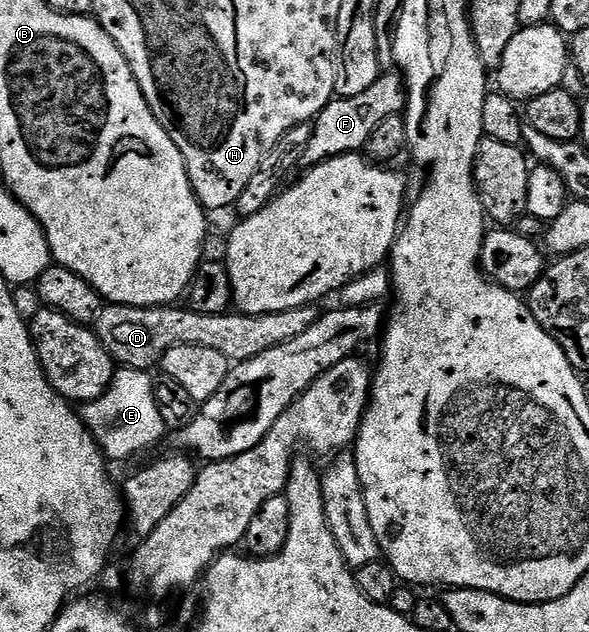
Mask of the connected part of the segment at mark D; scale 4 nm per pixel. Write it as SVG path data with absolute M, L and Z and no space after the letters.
M114 303L102 306L97 315L95 334L114 364L134 367L137 371L156 368L167 349L175 349L175 345L203 345L203 349L215 349L238 364L251 357L259 357L259 353L267 353L267 349L275 349L275 345L283 345L283 341L291 341L291 337L299 337L299 333L315 325L318 314L318 308L311 303L262 315L216 315L195 313L181 305L128 307Z

